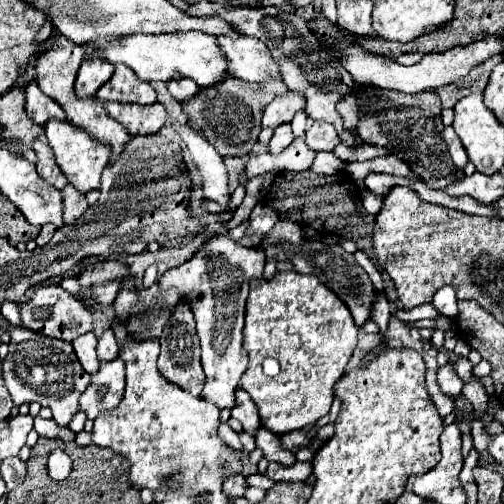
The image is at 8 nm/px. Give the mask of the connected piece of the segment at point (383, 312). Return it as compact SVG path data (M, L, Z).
M380 294L376 296L376 302L374 302L372 320L380 326L380 332L386 332L386 326L388 326L388 320L390 320L390 308L388 308L388 300Z

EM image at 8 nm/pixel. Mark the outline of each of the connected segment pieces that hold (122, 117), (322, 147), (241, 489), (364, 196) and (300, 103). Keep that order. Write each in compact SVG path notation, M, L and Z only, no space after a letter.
M104 102L112 118L116 118L128 134L156 134L168 120L168 110L162 104L140 106L140 104L122 104L122 102Z
M314 124L306 134L306 144L318 152L332 152L340 142L342 140L332 124Z
M240 474L240 476L230 476L230 480L226 480L224 488L226 488L226 494L230 494L232 498L238 498L238 496L244 496L248 484L246 484L246 478Z
M365 189L361 194L362 206L368 214L377 215L381 209L382 198Z
M288 92L286 96L280 96L276 100L272 100L262 116L262 128L272 128L276 130L282 124L292 122L294 114L306 108L306 100L302 94L296 92Z

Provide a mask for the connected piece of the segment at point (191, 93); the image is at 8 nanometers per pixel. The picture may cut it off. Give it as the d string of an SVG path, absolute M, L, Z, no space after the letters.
M170 80L168 82L168 92L174 100L184 102L184 100L190 100L190 98L196 96L198 86L194 84L194 80Z

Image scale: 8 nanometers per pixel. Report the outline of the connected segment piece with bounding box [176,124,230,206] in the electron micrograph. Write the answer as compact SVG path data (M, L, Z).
M176 124L176 130L182 134L188 150L190 150L190 156L194 158L196 168L204 178L202 190L204 190L206 198L218 202L220 206L228 206L228 202L230 202L228 174L226 174L226 166L224 166L220 154L208 144L208 140L202 134L192 130L190 126Z

